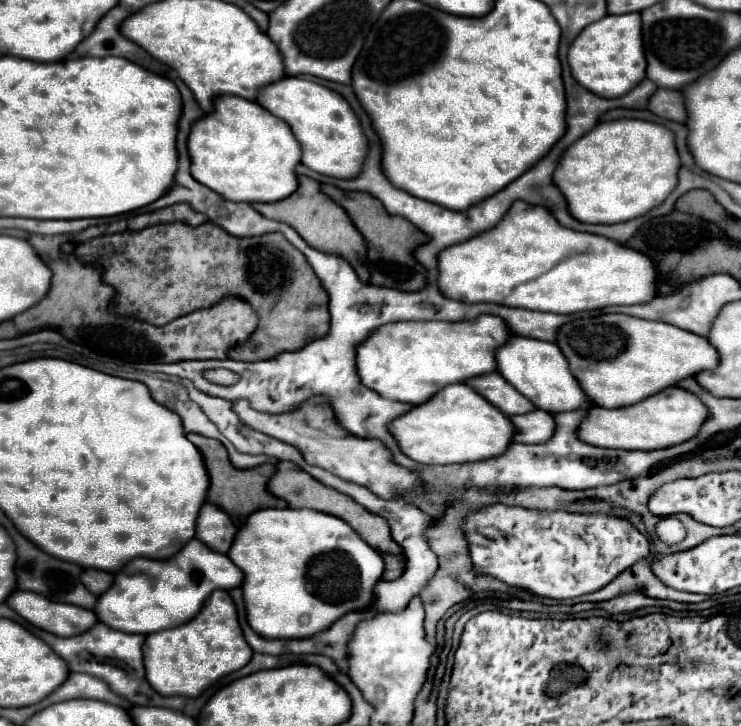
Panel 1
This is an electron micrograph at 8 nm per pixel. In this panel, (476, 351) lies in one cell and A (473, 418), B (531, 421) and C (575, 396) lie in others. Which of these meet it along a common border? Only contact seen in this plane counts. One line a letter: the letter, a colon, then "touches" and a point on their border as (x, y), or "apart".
A: touches (438, 391)
B: apart
C: touches (499, 348)

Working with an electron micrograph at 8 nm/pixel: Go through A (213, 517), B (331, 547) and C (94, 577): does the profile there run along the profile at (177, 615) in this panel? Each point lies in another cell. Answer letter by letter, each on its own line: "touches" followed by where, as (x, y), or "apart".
A: touches (209, 546)
B: touches (238, 568)
C: touches (109, 586)

